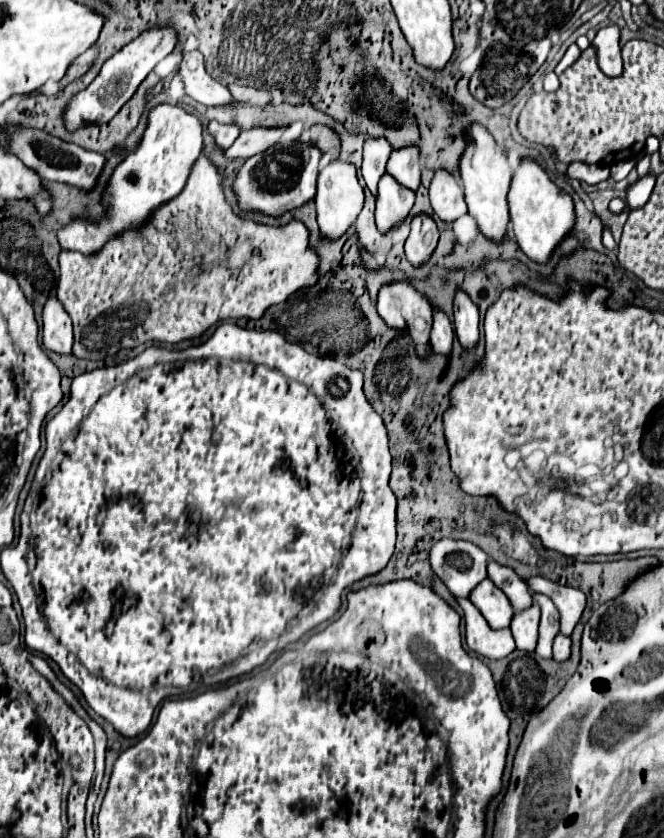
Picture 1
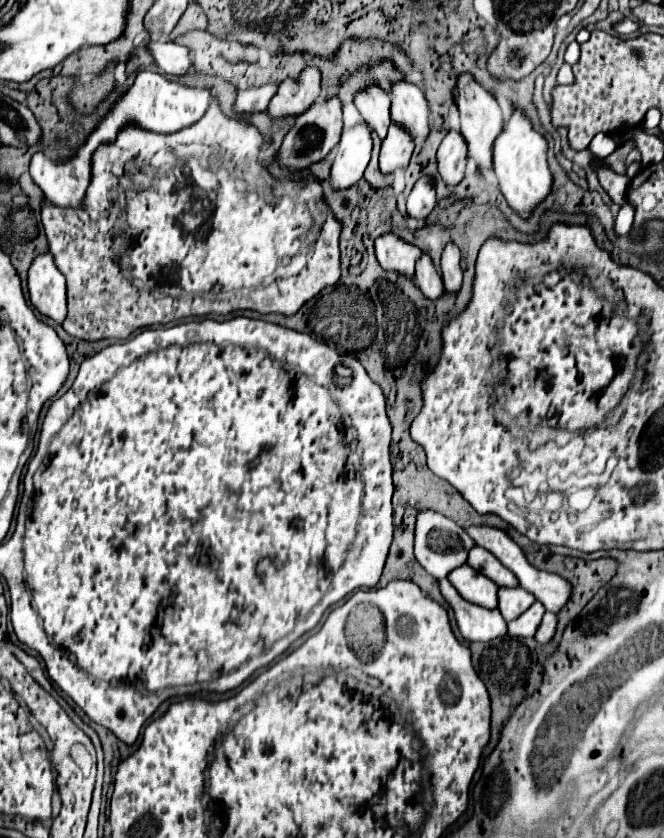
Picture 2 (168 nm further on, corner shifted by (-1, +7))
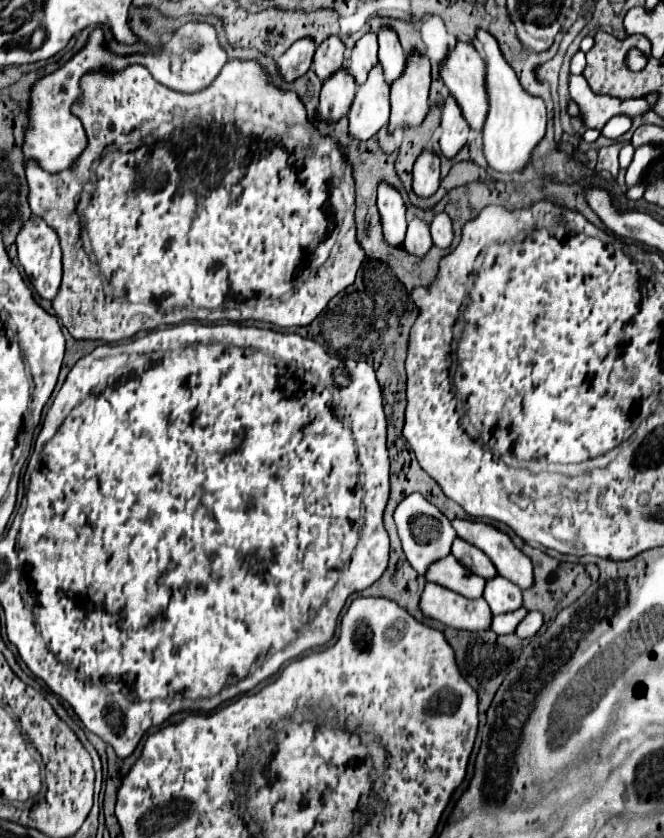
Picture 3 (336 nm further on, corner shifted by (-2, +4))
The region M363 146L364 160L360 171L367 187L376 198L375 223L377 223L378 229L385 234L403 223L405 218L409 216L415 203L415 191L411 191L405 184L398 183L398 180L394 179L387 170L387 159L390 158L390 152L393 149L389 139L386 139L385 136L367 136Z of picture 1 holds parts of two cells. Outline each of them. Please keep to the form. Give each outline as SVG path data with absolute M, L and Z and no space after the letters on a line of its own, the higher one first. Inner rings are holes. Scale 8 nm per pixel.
M367 136L363 146L364 160L360 171L367 187L375 196L379 179L387 170L387 159L390 158L393 147L385 136Z
M388 170L383 172L375 195L375 216L378 229L384 234L403 223L415 203L415 191L398 183Z

